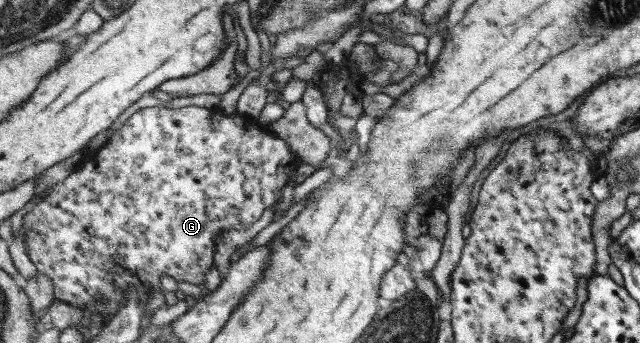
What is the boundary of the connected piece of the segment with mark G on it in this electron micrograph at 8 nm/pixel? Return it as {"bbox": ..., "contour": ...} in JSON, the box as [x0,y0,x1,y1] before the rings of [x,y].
{"bbox":[23,105,302,317],"contour":[[[160,105],[145,107],[133,113],[124,125],[117,129],[111,139],[99,150],[85,153],[82,163],[64,181],[58,182],[47,196],[37,203],[23,218],[27,252],[30,252],[32,262],[41,273],[50,276],[55,285],[55,296],[63,302],[89,307],[109,317],[123,306],[127,288],[131,286],[138,294],[142,305],[147,304],[153,290],[161,288],[161,274],[171,276],[174,280],[186,281],[197,286],[205,280],[205,272],[215,266],[215,240],[223,231],[247,230],[255,224],[265,210],[270,209],[282,200],[283,188],[291,181],[291,176],[299,168],[302,158],[292,149],[287,140],[277,137],[257,119],[236,114],[233,117],[223,115],[217,108],[207,109],[190,105],[179,109],[166,108]]]}

